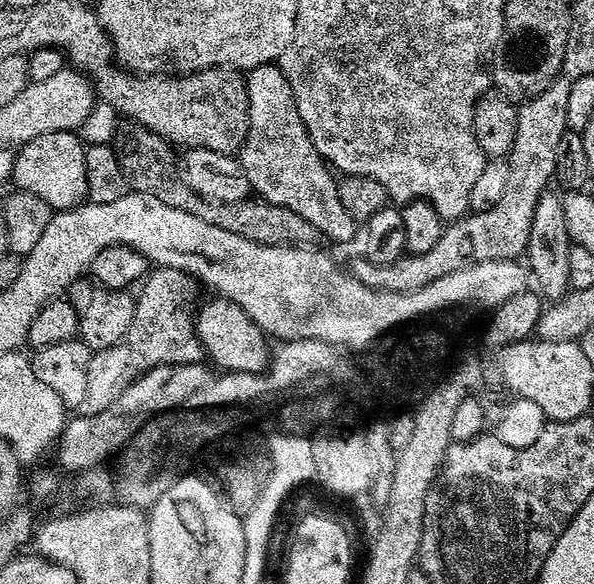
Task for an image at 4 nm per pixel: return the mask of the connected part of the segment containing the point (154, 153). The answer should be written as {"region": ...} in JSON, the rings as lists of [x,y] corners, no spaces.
{"region":[[[136,127],[124,139],[124,144],[119,144],[118,154],[122,173],[126,173],[128,186],[135,194],[146,195],[149,199],[162,201],[162,205],[170,205],[170,209],[182,209],[182,213],[190,213],[198,217],[198,221],[206,221],[206,225],[214,225],[214,229],[226,229],[226,233],[234,233],[234,237],[246,237],[246,241],[254,241],[263,247],[291,247],[293,245],[316,245],[321,242],[322,236],[310,221],[298,217],[298,213],[290,213],[290,209],[274,207],[271,203],[263,201],[245,201],[242,203],[211,203],[198,193],[194,193],[184,183],[181,172],[178,170],[178,155],[173,144],[167,143],[162,137],[158,137],[153,131],[147,131],[145,127]]]}

